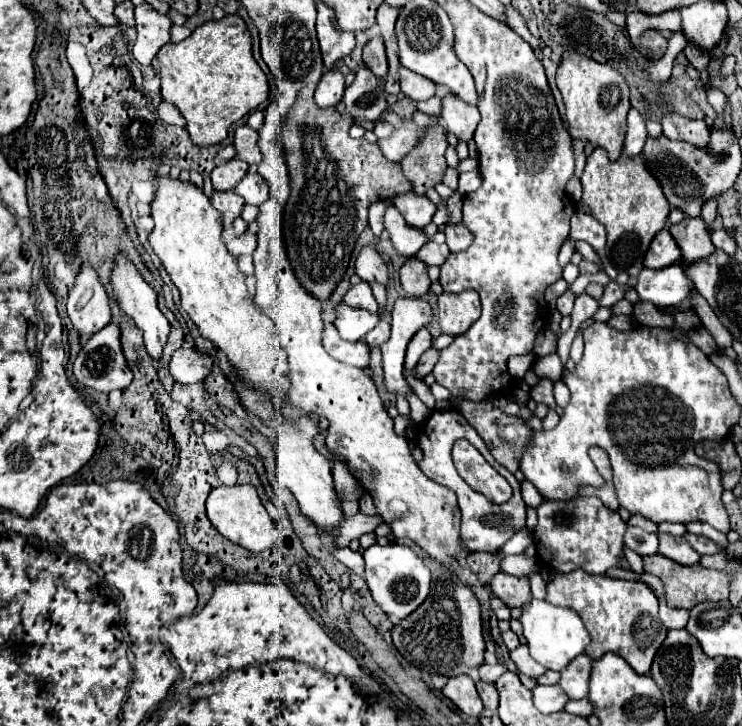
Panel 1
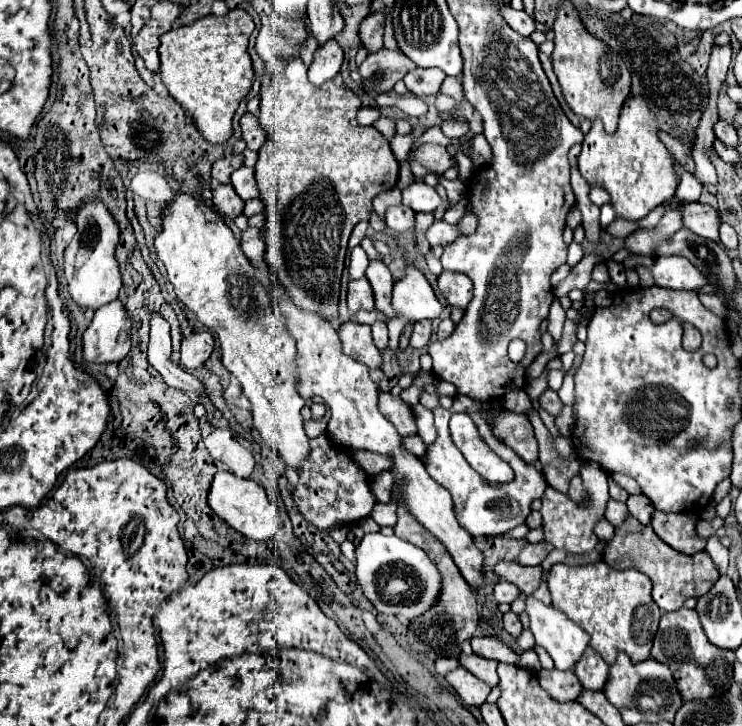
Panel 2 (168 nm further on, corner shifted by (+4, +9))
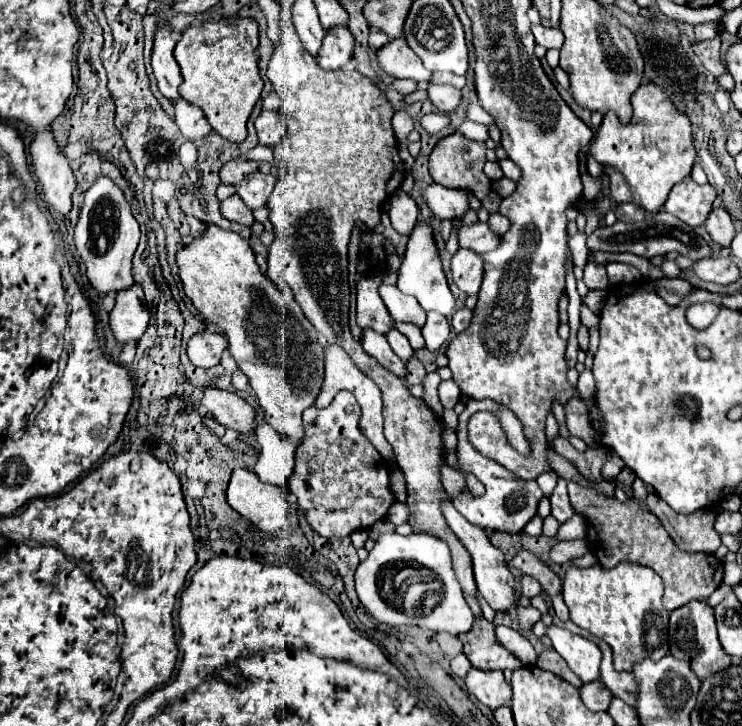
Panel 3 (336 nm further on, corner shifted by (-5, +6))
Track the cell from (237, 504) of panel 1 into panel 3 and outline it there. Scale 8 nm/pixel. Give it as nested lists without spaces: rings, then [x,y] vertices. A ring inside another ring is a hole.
[[[236,468],[232,478],[230,478],[230,486],[228,486],[228,504],[246,520],[250,520],[252,524],[256,524],[260,530],[264,532],[278,532],[288,524],[288,500],[286,500],[288,488],[286,486],[272,486],[266,482],[260,482],[260,478],[246,468]]]

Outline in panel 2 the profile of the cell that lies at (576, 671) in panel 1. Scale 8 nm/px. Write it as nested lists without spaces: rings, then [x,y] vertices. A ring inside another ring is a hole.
[[[587,647],[583,651],[581,659],[573,667],[573,673],[577,675],[581,687],[591,689],[591,691],[601,691],[603,689],[607,671],[609,671],[609,665],[603,663],[603,657],[597,651],[593,651],[591,647]]]

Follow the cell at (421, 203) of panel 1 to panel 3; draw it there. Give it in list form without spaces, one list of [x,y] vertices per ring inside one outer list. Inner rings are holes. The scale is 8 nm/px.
[[[440,184],[428,186],[424,192],[426,204],[432,210],[432,214],[440,218],[458,218],[464,216],[468,206],[468,192],[464,188],[446,188]]]

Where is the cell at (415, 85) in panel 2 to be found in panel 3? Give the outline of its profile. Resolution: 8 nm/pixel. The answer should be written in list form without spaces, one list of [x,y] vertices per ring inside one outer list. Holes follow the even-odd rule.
[[[430,84],[428,86],[428,96],[432,100],[432,104],[440,110],[440,112],[454,112],[460,102],[462,102],[462,90],[454,88],[454,86],[438,86],[438,84]]]

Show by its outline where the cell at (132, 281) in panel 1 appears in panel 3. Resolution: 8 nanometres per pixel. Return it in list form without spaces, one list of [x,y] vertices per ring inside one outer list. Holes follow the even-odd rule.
[[[206,388],[202,406],[214,414],[214,420],[218,420],[222,426],[226,426],[238,434],[250,434],[256,428],[254,408],[238,394],[218,390],[218,388],[216,390]]]

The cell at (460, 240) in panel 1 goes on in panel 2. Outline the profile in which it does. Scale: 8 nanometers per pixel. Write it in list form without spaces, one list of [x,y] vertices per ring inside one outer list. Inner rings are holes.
[[[465,213],[461,219],[459,219],[459,231],[461,231],[461,235],[471,235],[471,233],[475,233],[475,229],[477,229],[477,217],[473,215],[473,213]]]

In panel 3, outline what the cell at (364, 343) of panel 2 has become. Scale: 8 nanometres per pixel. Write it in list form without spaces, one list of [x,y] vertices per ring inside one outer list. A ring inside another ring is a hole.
[[[364,330],[364,336],[362,336],[362,346],[364,350],[374,356],[386,370],[390,370],[392,374],[404,378],[406,376],[406,364],[392,352],[388,340],[384,334],[378,334],[374,330]]]

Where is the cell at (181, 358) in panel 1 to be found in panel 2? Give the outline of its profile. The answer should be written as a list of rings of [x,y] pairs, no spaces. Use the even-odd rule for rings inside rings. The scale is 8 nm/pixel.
[[[209,331],[183,337],[183,341],[181,341],[181,365],[185,369],[201,367],[209,359],[213,345],[215,345],[215,341],[213,341],[213,335]]]

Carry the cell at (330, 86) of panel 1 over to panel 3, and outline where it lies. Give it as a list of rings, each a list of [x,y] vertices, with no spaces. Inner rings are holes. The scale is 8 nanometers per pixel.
[[[334,26],[326,32],[326,38],[320,48],[318,66],[322,70],[338,70],[350,58],[354,50],[354,36],[346,26]]]

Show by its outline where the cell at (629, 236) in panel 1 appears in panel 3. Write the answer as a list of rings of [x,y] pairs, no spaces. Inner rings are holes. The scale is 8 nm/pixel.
[[[642,84],[632,96],[634,116],[628,124],[622,124],[616,112],[608,112],[596,134],[596,142],[590,154],[600,162],[614,166],[628,180],[634,202],[648,212],[658,212],[672,186],[684,180],[696,160],[696,148],[692,138],[692,124],[686,114],[682,114],[668,94],[656,84]]]

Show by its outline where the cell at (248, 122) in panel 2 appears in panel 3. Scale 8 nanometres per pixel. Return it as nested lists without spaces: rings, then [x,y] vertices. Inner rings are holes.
[[[262,110],[256,118],[256,132],[260,138],[260,144],[264,146],[276,146],[278,140],[282,140],[286,132],[286,122],[282,118],[280,110]]]

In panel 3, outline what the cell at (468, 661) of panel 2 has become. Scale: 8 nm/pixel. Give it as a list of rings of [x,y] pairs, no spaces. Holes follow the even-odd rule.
[[[466,594],[466,602],[470,604],[470,608],[474,612],[474,626],[470,632],[460,634],[458,638],[464,644],[462,652],[472,662],[472,666],[480,668],[480,670],[522,668],[522,662],[510,650],[506,650],[504,646],[498,644],[496,634],[494,634],[494,624],[482,616],[480,604],[474,600],[474,596]]]

